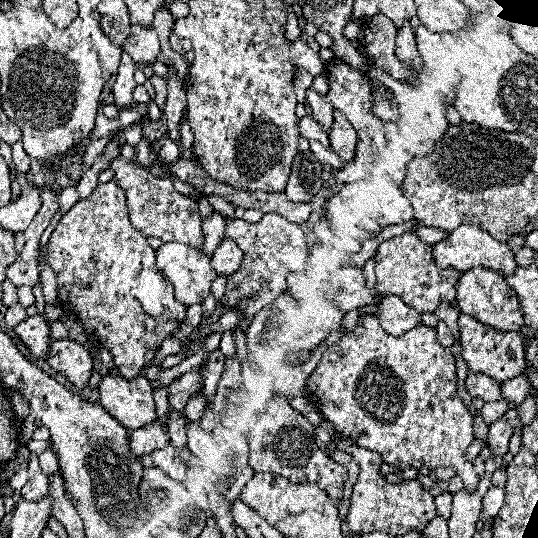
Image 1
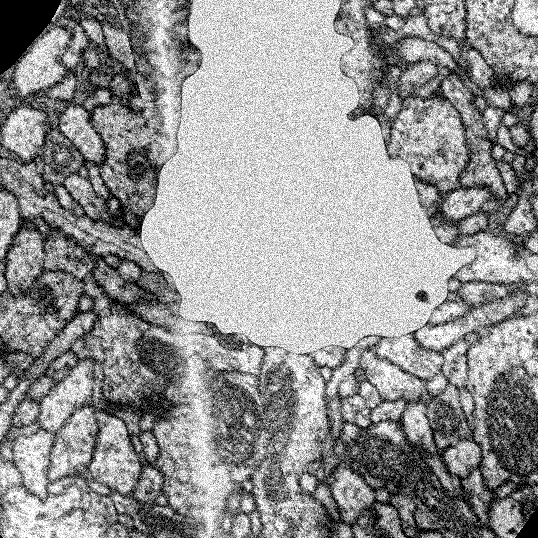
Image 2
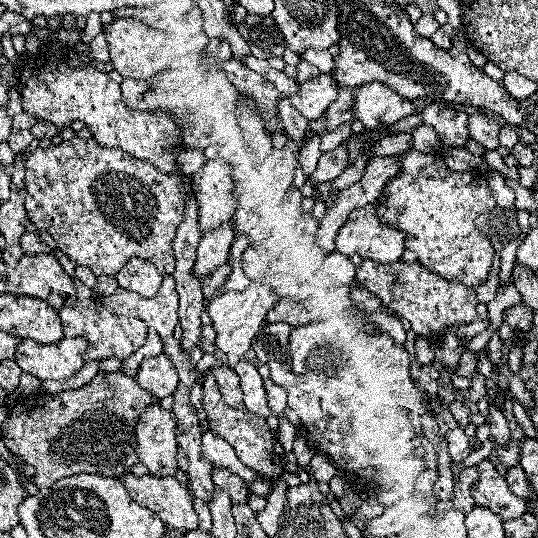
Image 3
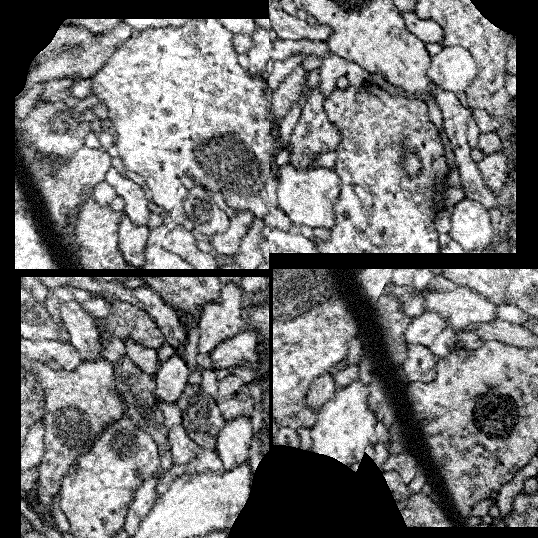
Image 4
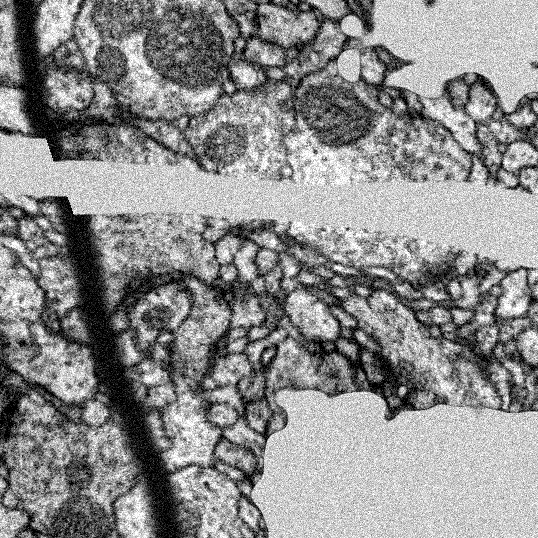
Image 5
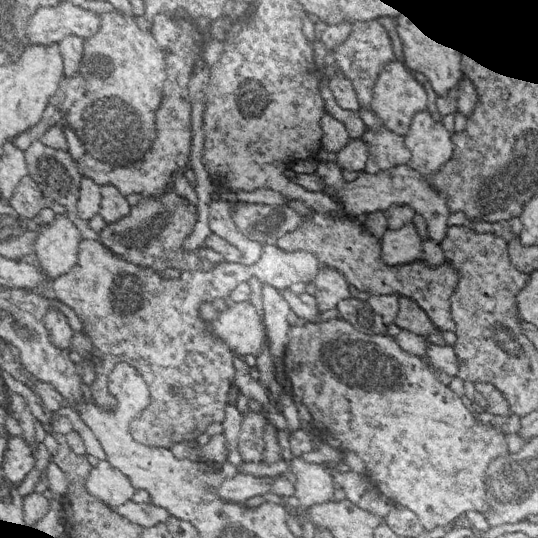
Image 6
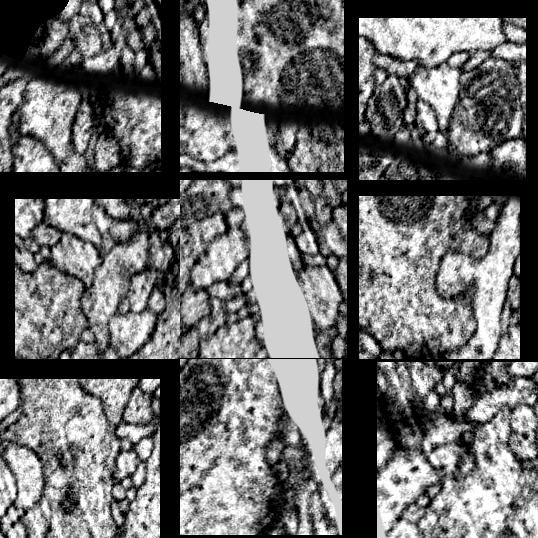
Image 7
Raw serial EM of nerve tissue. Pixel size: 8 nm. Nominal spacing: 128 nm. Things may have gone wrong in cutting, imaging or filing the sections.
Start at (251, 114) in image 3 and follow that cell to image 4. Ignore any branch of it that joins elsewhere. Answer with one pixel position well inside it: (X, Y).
(81, 334)

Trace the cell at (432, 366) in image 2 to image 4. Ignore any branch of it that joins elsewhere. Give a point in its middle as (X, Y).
(238, 352)

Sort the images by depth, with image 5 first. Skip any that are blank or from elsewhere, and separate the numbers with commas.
5, 7, 6, 4, 1, 3, 2

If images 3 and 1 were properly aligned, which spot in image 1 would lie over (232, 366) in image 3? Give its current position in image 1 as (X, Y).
(333, 164)

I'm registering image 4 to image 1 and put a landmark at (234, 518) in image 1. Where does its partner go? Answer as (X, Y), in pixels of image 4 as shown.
(162, 455)

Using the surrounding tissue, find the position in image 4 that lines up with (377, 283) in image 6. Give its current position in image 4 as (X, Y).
(174, 234)

